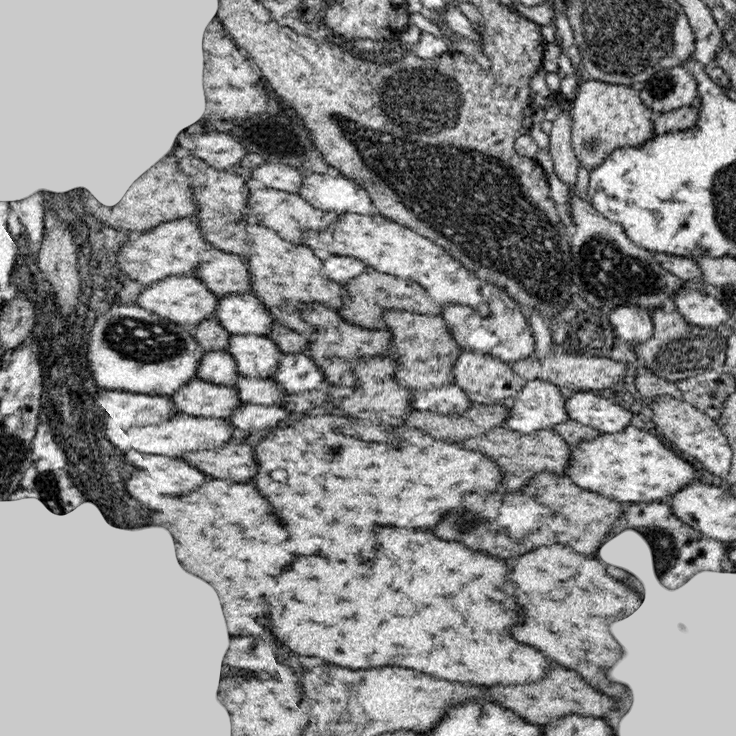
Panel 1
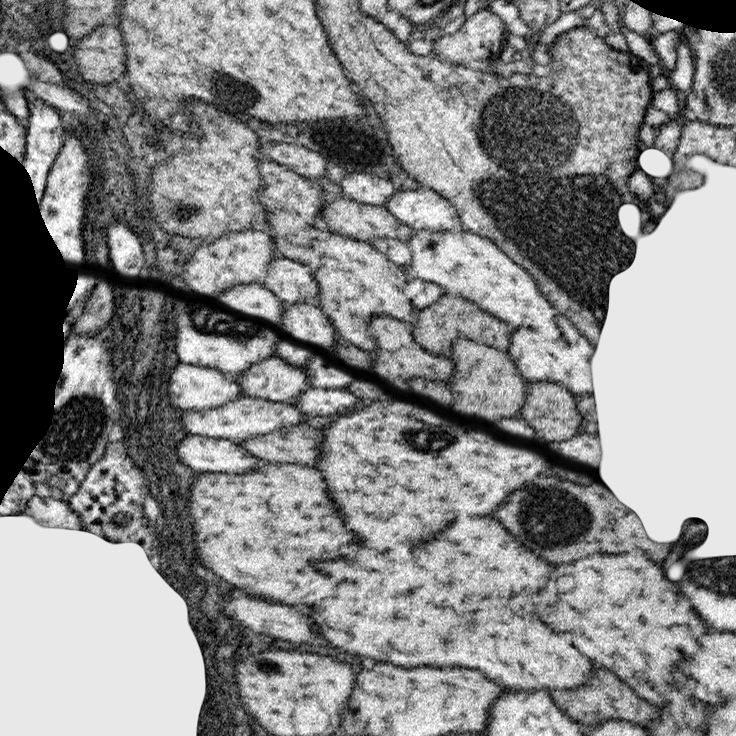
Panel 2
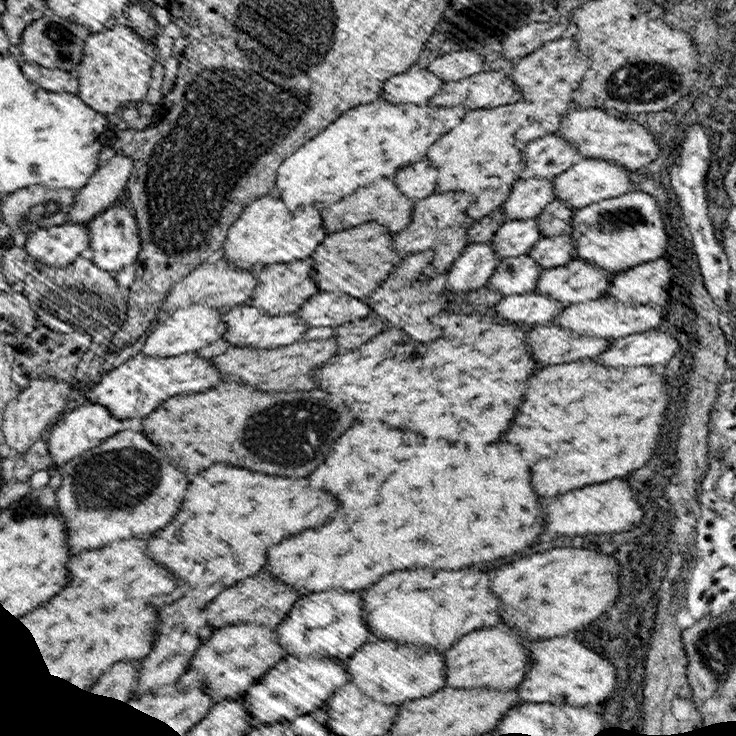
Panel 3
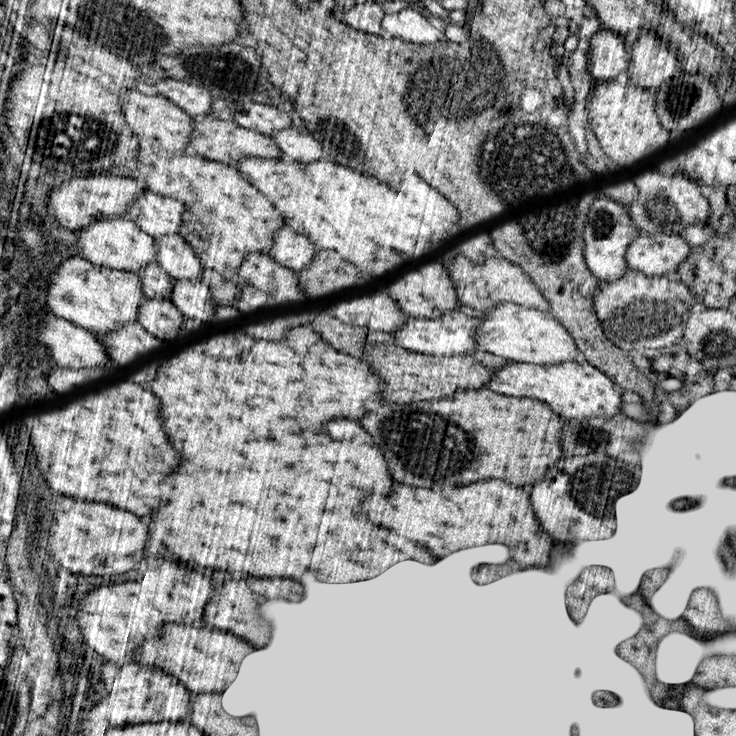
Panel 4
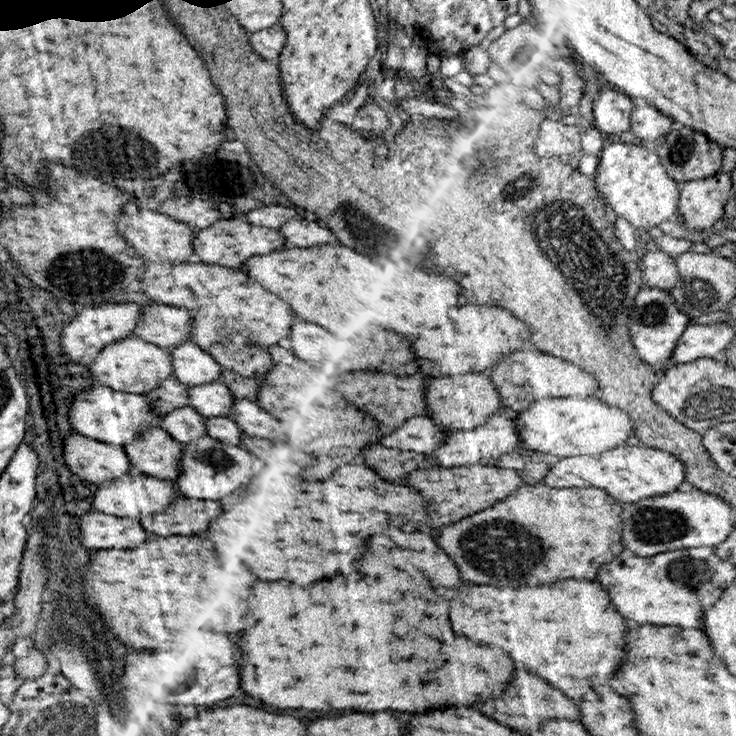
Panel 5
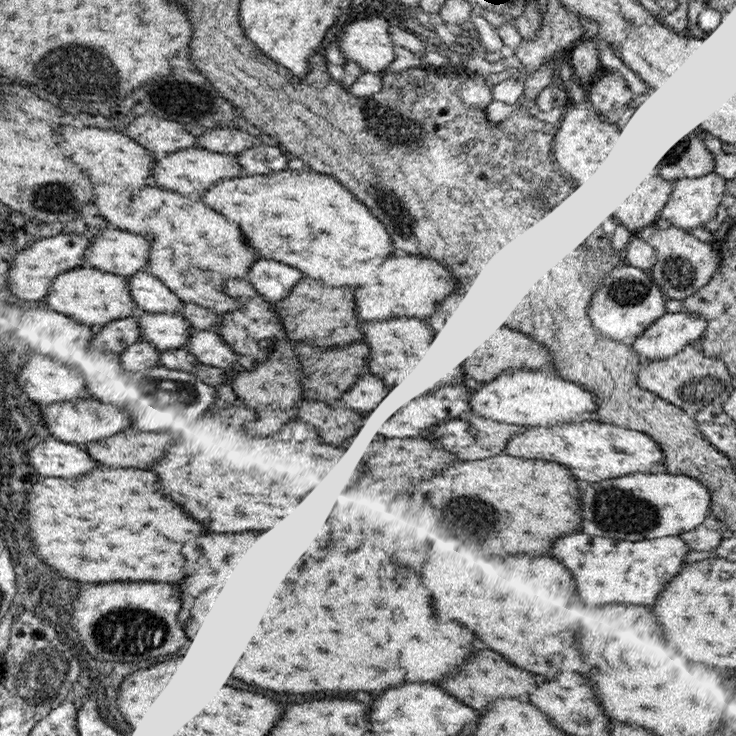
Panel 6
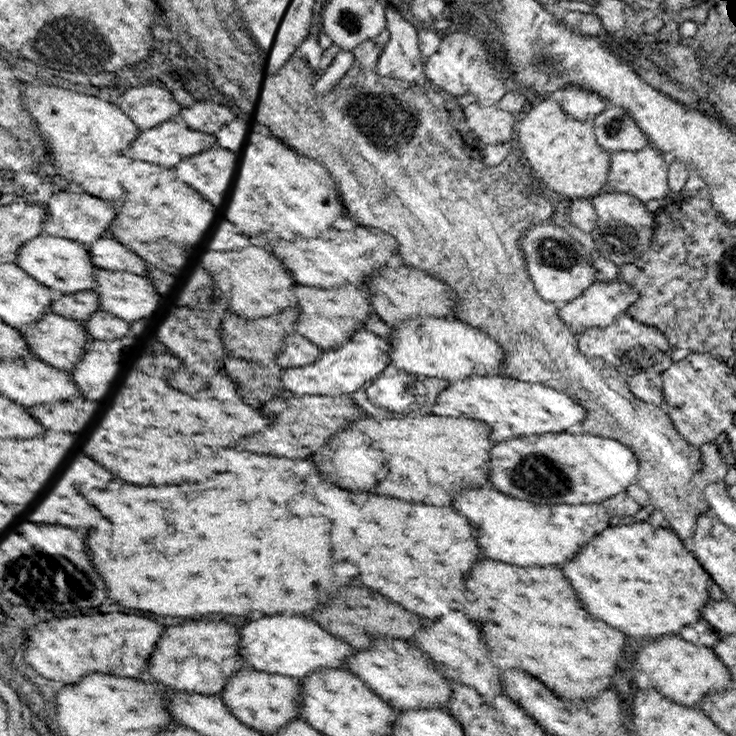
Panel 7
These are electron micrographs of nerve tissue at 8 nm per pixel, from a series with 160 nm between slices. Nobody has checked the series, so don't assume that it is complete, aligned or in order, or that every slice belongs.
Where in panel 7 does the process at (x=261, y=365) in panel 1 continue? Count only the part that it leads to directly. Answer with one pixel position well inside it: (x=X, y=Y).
(x=129, y=297)

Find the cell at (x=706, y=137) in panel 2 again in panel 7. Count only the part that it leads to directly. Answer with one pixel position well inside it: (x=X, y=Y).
(x=564, y=155)

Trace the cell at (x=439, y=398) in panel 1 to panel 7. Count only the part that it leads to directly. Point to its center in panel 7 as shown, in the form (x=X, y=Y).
(x=298, y=351)

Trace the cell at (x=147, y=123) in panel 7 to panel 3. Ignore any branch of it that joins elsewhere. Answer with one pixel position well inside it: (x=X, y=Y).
(x=516, y=44)

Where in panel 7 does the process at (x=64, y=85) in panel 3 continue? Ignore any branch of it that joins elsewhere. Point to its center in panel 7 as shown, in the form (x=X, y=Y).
(x=644, y=174)

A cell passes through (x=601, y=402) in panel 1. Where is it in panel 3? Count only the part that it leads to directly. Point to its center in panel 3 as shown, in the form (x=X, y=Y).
(x=192, y=326)

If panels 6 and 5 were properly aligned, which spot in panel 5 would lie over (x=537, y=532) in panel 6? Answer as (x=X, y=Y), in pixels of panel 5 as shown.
(x=554, y=555)

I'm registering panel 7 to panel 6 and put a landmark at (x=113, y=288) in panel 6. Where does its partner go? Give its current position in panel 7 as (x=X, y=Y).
(x=108, y=260)

